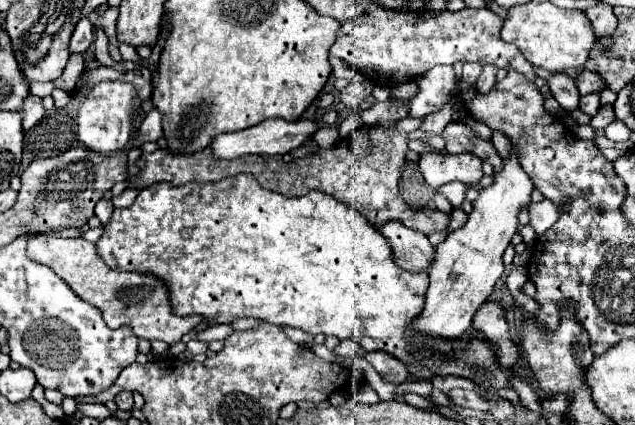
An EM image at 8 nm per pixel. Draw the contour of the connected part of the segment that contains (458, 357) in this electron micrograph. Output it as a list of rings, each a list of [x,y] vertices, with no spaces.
[[[235,175],[235,177],[227,177],[223,181],[209,181],[209,183],[193,181],[183,187],[171,187],[169,183],[155,183],[151,187],[141,189],[131,207],[113,211],[111,221],[103,227],[103,235],[97,241],[97,253],[115,271],[135,271],[135,273],[145,273],[145,275],[153,275],[153,277],[161,279],[169,289],[171,311],[179,317],[197,313],[205,319],[213,319],[215,323],[233,323],[239,317],[253,317],[253,319],[259,319],[259,321],[265,321],[271,325],[279,325],[279,327],[285,327],[285,325],[297,327],[311,335],[323,333],[323,335],[335,335],[337,339],[355,339],[365,351],[385,351],[389,355],[395,355],[405,365],[427,367],[439,375],[461,375],[461,377],[471,379],[477,385],[491,387],[491,389],[507,389],[509,387],[507,379],[511,377],[513,369],[503,371],[503,367],[495,367],[495,363],[491,363],[491,349],[487,347],[487,343],[479,343],[479,339],[469,337],[465,347],[463,347],[461,339],[459,339],[459,343],[455,343],[455,347],[451,347],[451,343],[439,343],[439,339],[411,339],[411,343],[407,343],[407,339],[403,339],[403,327],[407,327],[407,323],[411,323],[411,319],[415,315],[419,315],[419,311],[423,309],[423,291],[427,291],[427,275],[423,275],[423,273],[411,275],[411,273],[399,269],[391,259],[391,247],[387,245],[387,239],[383,239],[381,233],[369,225],[365,215],[359,213],[357,209],[349,207],[347,203],[337,201],[331,195],[325,195],[321,191],[309,191],[305,197],[283,197],[279,193],[271,193],[271,191],[263,189],[257,183],[257,179],[251,175]]]

